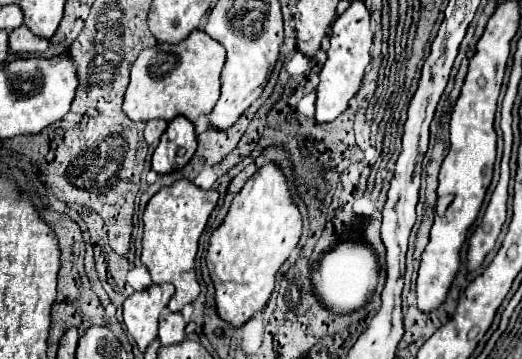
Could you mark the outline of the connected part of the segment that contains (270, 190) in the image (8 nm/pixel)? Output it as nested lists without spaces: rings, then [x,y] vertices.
[[[275,163],[255,171],[245,187],[231,201],[229,213],[213,231],[207,249],[207,269],[215,287],[217,315],[231,327],[243,327],[251,317],[265,309],[275,273],[297,247],[301,237],[301,213],[293,205],[289,181]]]

